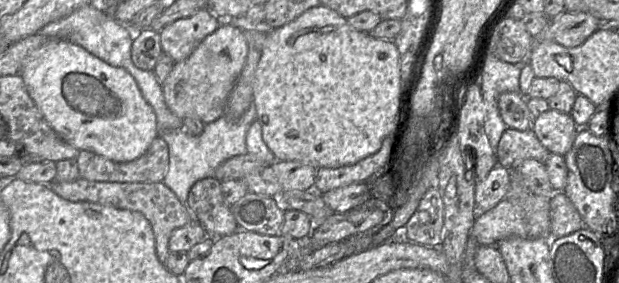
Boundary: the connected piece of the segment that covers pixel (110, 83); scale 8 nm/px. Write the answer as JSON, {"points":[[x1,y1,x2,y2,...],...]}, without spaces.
{"points":[[49,39,34,51,20,71,26,89,52,129,77,149,91,151,115,162,130,162,142,156,160,135,156,114,142,96,134,77,66,39]]}

